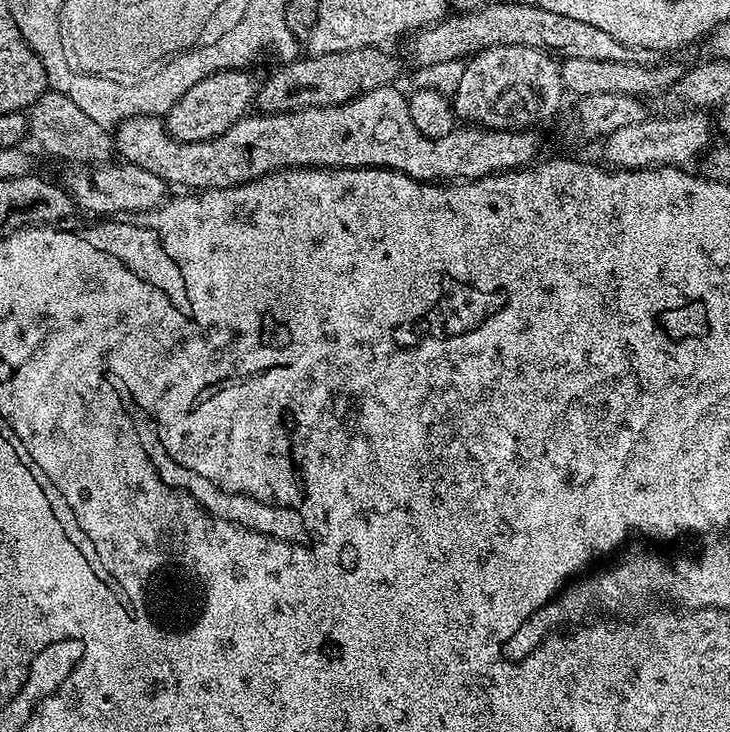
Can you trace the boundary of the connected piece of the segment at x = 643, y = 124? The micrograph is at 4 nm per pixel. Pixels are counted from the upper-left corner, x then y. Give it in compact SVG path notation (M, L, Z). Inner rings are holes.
M688 110L683 114L664 114L661 120L647 118L614 130L603 141L604 156L616 170L630 168L662 168L665 166L688 166L692 159L699 157L709 147L708 131L714 128L707 111Z

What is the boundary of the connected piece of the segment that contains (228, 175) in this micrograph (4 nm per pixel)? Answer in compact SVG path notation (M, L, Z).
M396 86L370 90L366 94L356 96L352 100L347 100L345 104L335 104L325 108L300 108L296 112L269 112L267 114L245 114L238 122L234 122L218 138L207 140L206 142L186 142L175 140L168 133L167 123L159 116L127 116L120 124L114 128L114 148L121 161L138 166L142 170L150 170L150 174L158 174L165 185L185 184L188 190L203 190L205 188L233 188L239 184L246 184L249 180L257 180L260 176L265 176L271 172L278 172L282 168L393 168L395 172L404 172L410 178L425 182L467 182L469 180L483 180L485 176L494 176L497 172L510 172L513 168L523 168L537 159L536 151L540 148L539 131L536 130L513 130L510 128L481 128L479 126L458 126L446 138L431 140L426 138L410 122L408 113L408 96L400 93Z

